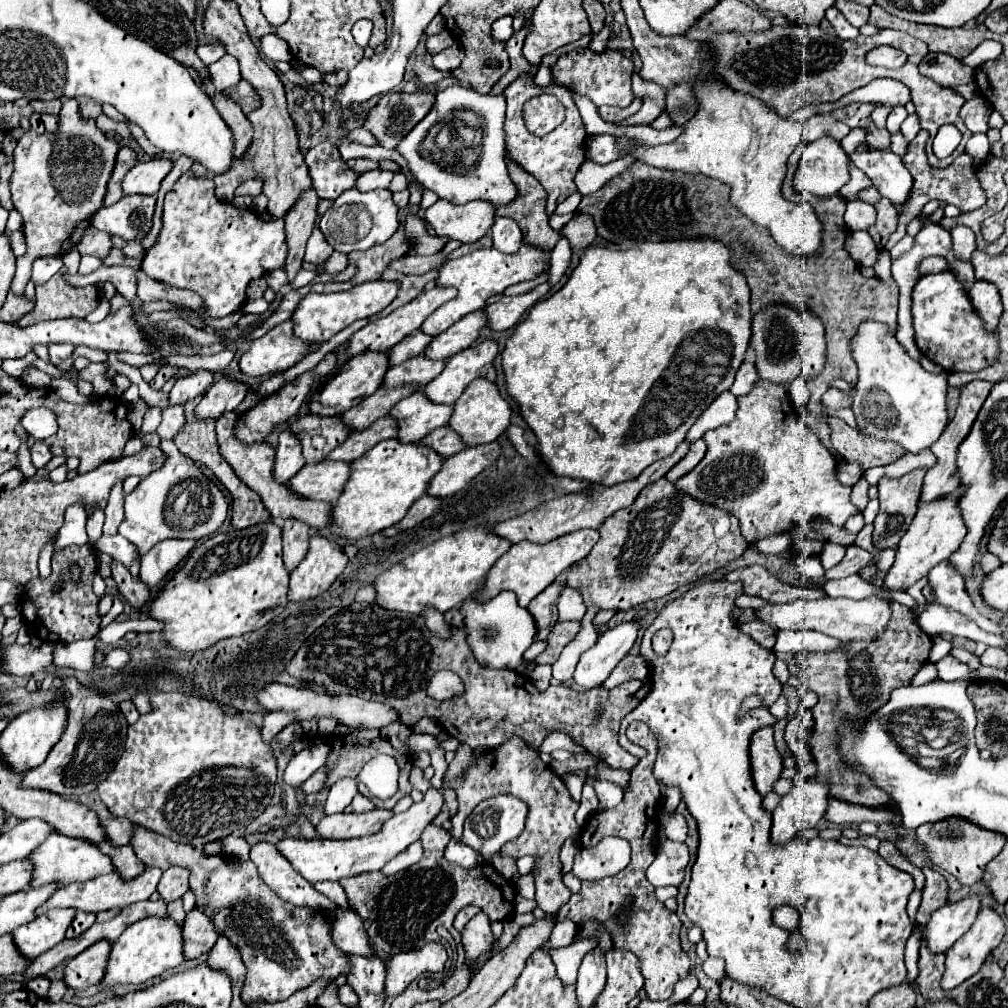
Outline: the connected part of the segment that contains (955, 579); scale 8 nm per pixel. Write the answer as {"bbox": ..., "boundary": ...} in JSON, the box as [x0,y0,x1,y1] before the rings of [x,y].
{"bbox":[929,560,1002,634],"boundary":[[[943,560],[929,572],[929,582],[933,584],[933,594],[935,594],[937,604],[957,610],[959,614],[977,622],[977,625],[988,633],[1002,634],[1001,626],[998,623],[977,614],[971,598],[965,592],[963,576],[955,570],[955,566],[949,560]]]}

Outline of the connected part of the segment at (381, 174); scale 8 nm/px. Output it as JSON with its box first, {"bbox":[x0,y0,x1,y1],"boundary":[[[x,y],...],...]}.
{"bbox":[355,170,395,192],"boundary":[[[369,170],[369,172],[363,172],[357,182],[355,182],[355,188],[359,192],[369,192],[369,190],[377,190],[377,188],[389,188],[389,182],[395,174],[389,172],[389,170]]]}

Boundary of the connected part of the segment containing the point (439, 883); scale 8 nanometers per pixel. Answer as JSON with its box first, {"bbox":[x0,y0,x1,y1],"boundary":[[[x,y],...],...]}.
{"bbox":[339,824,515,958],"boundary":[[[429,824],[419,840],[423,844],[423,858],[395,876],[385,876],[379,870],[339,880],[347,894],[349,908],[363,918],[369,940],[381,958],[385,958],[387,952],[417,950],[431,940],[439,940],[439,934],[435,932],[437,926],[443,924],[445,928],[453,930],[453,918],[463,906],[481,906],[481,910],[491,916],[493,922],[505,920],[513,912],[515,892],[501,874],[489,866],[463,868],[445,860],[443,850],[451,840],[451,834],[445,828]]]}

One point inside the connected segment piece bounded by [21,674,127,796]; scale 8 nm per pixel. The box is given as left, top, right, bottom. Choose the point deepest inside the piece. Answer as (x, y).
(94, 738)

